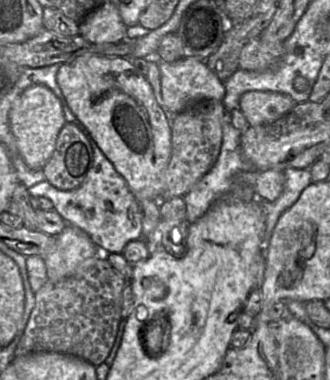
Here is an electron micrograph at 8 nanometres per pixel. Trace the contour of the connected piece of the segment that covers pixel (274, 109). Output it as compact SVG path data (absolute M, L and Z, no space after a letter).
M247 91L240 97L239 109L250 126L260 126L280 119L296 104L291 96L284 93Z

